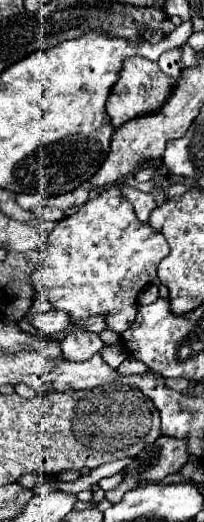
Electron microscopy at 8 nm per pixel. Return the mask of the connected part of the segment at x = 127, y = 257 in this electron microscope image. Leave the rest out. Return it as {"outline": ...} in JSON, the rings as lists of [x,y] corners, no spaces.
{"outline":[[[110,186],[108,190],[102,190],[98,198],[86,202],[78,212],[62,218],[62,220],[56,224],[56,228],[46,236],[44,244],[40,246],[40,250],[44,252],[44,258],[42,258],[40,266],[32,272],[32,282],[34,282],[34,288],[36,288],[36,290],[40,290],[40,292],[44,292],[44,294],[48,296],[52,308],[54,308],[54,310],[64,310],[66,314],[70,314],[72,320],[86,320],[86,318],[90,318],[90,316],[94,316],[94,314],[100,314],[100,316],[104,316],[104,320],[106,320],[106,328],[108,328],[108,330],[114,330],[114,332],[118,332],[118,334],[122,334],[124,330],[128,330],[128,328],[134,324],[134,318],[136,318],[136,312],[138,312],[138,294],[140,294],[148,284],[152,284],[152,282],[156,280],[156,268],[158,268],[158,264],[168,256],[168,244],[166,244],[164,236],[158,234],[158,232],[154,232],[148,224],[138,224],[138,218],[134,216],[132,204],[122,196],[122,192],[118,190],[118,186]]]}

